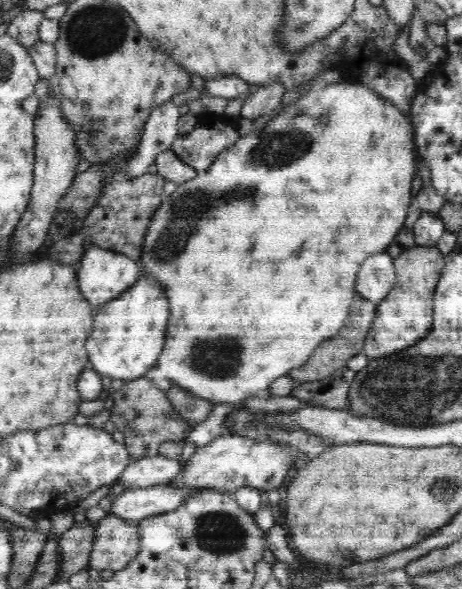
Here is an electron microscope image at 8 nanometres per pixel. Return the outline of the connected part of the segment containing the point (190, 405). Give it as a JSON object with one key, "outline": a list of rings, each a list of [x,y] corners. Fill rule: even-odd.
{"outline":[[[173,384],[167,392],[169,402],[175,408],[175,414],[179,414],[183,419],[195,423],[207,419],[212,410],[213,403],[209,400],[200,398],[193,392],[179,389],[177,384]]]}

